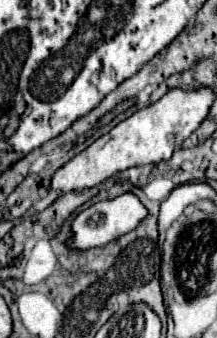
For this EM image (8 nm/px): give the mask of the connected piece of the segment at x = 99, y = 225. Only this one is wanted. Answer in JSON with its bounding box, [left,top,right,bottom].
[66,193,148,251]

